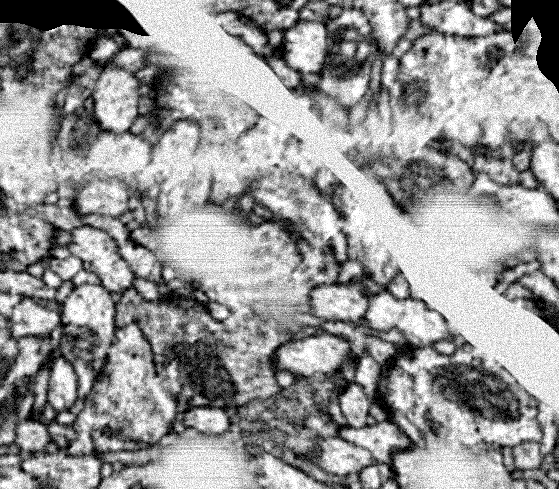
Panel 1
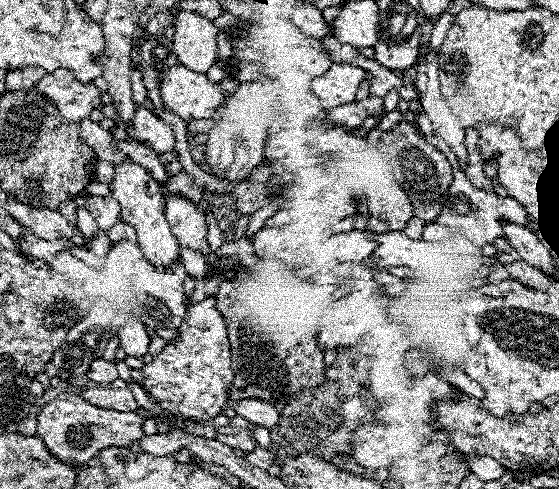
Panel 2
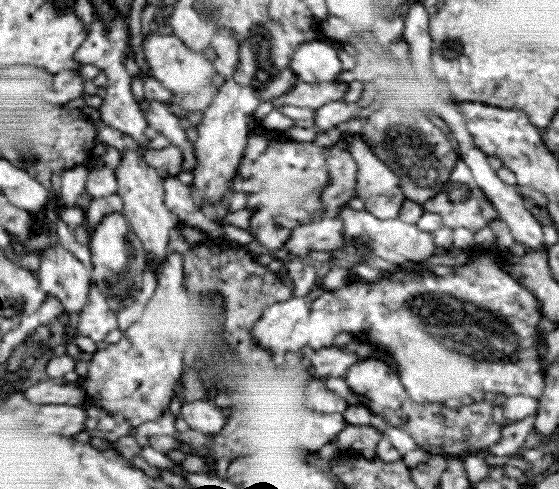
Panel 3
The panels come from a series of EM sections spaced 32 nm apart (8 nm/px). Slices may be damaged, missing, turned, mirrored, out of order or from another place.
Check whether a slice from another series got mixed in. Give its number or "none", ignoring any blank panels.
none

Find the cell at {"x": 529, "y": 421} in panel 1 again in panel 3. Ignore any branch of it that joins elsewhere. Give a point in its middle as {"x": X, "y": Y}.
{"x": 475, "y": 333}

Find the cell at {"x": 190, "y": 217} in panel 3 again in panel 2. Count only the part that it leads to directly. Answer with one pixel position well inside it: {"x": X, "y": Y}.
{"x": 189, "y": 227}

